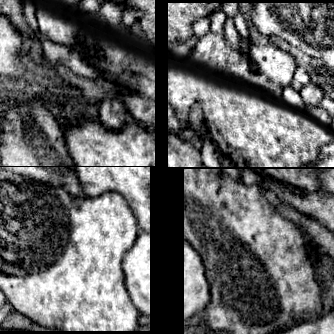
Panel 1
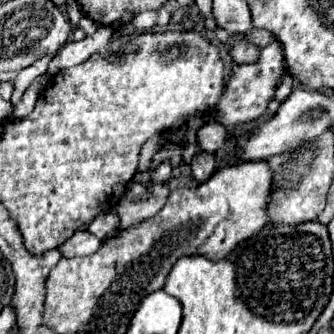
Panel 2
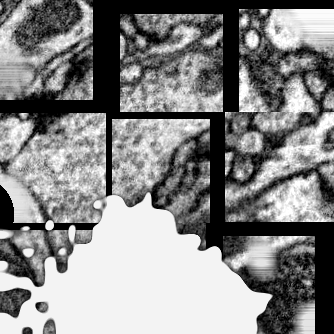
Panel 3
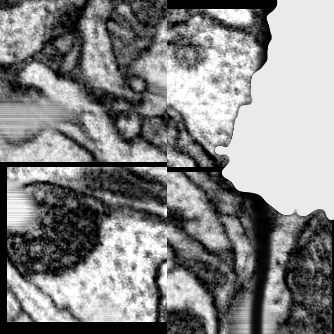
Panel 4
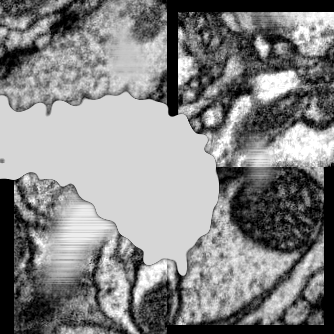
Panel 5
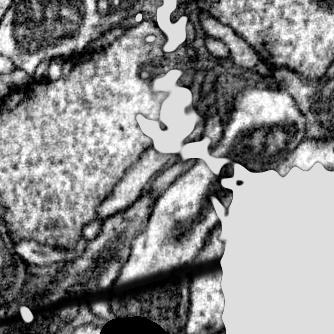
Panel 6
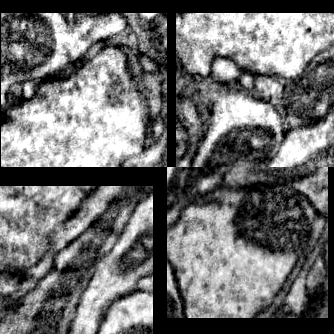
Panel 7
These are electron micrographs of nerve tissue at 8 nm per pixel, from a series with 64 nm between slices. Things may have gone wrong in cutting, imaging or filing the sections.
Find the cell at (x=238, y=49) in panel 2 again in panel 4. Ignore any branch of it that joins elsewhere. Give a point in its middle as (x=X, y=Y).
(x=62, y=44)

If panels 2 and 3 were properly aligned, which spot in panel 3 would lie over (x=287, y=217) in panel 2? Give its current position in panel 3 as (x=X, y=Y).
(x=305, y=245)

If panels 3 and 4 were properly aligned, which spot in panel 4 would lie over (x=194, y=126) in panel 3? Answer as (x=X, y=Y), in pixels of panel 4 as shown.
(x=167, y=99)

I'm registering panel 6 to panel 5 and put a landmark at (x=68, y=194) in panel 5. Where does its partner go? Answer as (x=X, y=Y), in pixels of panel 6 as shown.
(x=65, y=226)

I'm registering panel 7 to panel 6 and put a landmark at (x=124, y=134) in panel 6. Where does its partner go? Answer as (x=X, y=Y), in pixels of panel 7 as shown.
(x=99, y=152)

